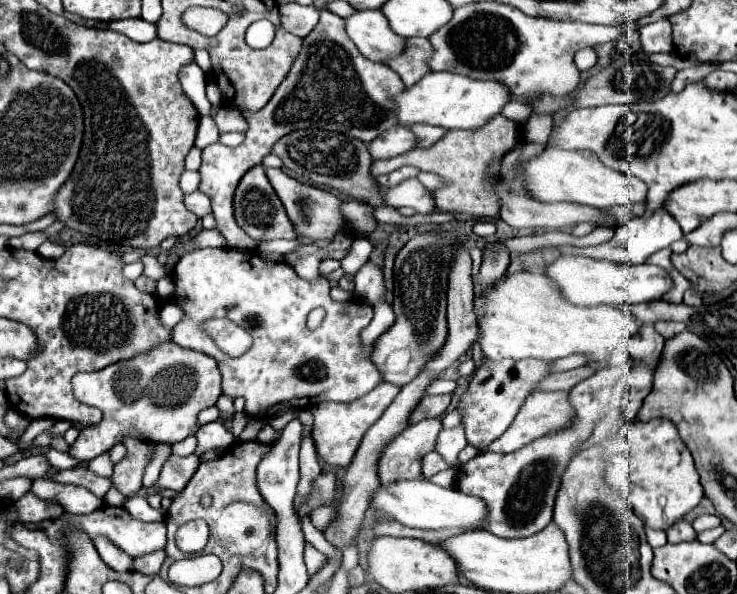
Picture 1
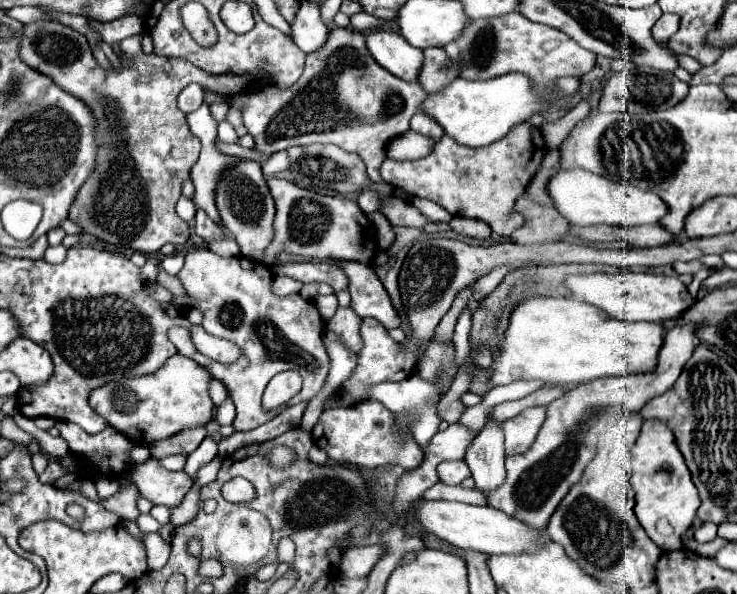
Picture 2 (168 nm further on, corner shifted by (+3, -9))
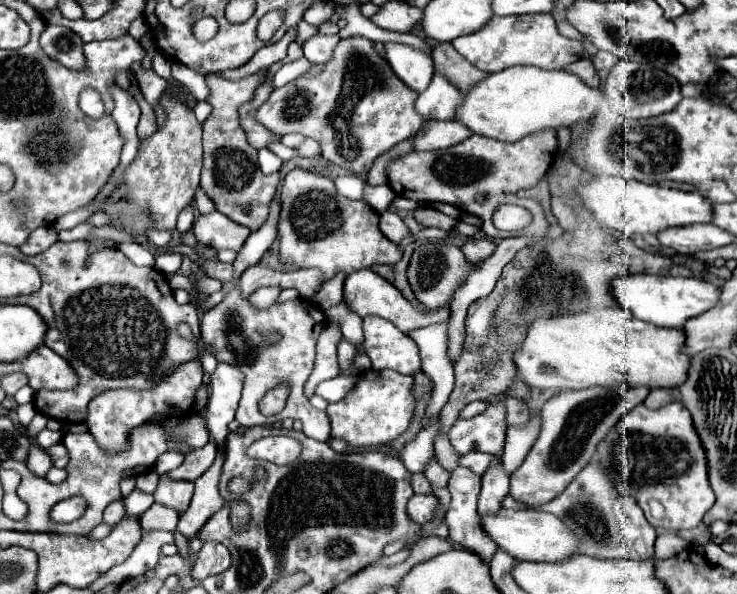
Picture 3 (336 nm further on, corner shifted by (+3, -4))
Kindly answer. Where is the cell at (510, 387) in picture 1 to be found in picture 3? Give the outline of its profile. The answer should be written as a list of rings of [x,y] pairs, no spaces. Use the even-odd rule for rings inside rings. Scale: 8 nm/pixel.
[[[503,464],[491,466],[487,474],[481,476],[481,494],[479,494],[479,514],[491,514],[501,508],[501,500],[509,492],[509,474],[503,470]]]

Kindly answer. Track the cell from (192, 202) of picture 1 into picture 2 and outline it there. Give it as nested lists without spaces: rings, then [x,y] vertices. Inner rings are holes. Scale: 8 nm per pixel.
[[[197,209],[197,217],[195,217],[195,233],[205,241],[217,241],[225,237],[225,231],[221,229],[219,223],[215,223],[211,217],[205,215],[203,209]]]

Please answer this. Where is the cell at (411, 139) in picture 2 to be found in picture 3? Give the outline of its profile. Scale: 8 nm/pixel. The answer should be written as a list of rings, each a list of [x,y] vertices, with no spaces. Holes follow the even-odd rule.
[[[455,120],[423,122],[417,136],[413,136],[413,148],[419,152],[449,148],[453,144],[463,142],[469,136],[471,136],[471,132],[461,122],[455,122]]]

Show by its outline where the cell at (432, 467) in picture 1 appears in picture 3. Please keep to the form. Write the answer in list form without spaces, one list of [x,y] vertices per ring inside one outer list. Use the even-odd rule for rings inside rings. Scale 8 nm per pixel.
[[[471,452],[459,458],[459,466],[473,470],[475,474],[483,474],[485,468],[493,462],[493,454],[483,454],[483,452]]]

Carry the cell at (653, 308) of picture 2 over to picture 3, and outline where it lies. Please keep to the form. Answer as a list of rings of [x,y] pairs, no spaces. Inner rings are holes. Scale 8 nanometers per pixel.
[[[627,274],[611,280],[613,298],[633,312],[635,318],[665,326],[681,328],[685,320],[705,312],[717,302],[717,286],[699,278],[673,278],[673,276],[655,276],[655,274]]]

